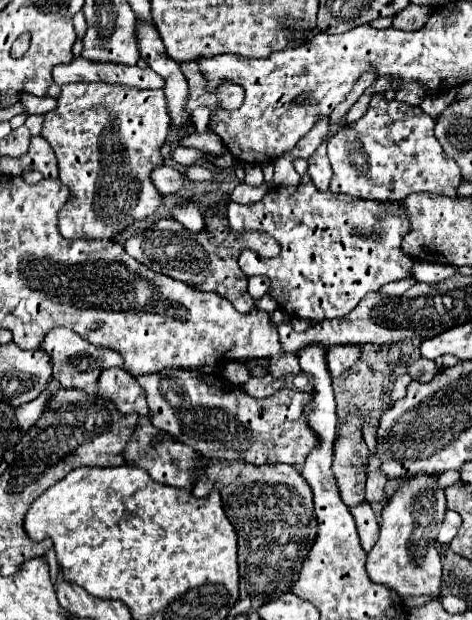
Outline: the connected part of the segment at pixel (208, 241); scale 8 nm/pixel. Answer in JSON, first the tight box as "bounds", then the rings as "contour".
{"bounds":[124,209,280,313],"contour":[[[204,209],[204,221],[206,225],[200,233],[190,233],[174,219],[160,219],[152,229],[126,239],[124,249],[128,255],[154,269],[156,273],[184,281],[200,291],[218,293],[230,299],[230,303],[240,309],[240,313],[248,313],[254,307],[254,299],[246,291],[248,279],[244,273],[240,273],[238,257],[243,249],[250,249],[262,257],[274,258],[280,253],[280,245],[266,233],[244,233],[244,237],[236,237],[236,233],[228,229],[226,217],[220,219],[216,213],[208,217],[208,209]]]}

